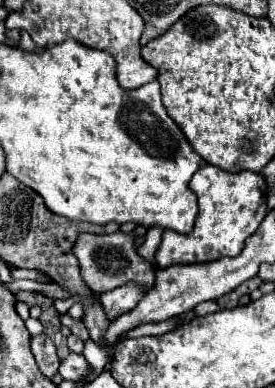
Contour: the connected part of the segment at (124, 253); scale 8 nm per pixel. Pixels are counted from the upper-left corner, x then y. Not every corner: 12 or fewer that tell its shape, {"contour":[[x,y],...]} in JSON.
{"contour":[[82,233],[74,253],[96,293],[154,285],[132,233]]}

